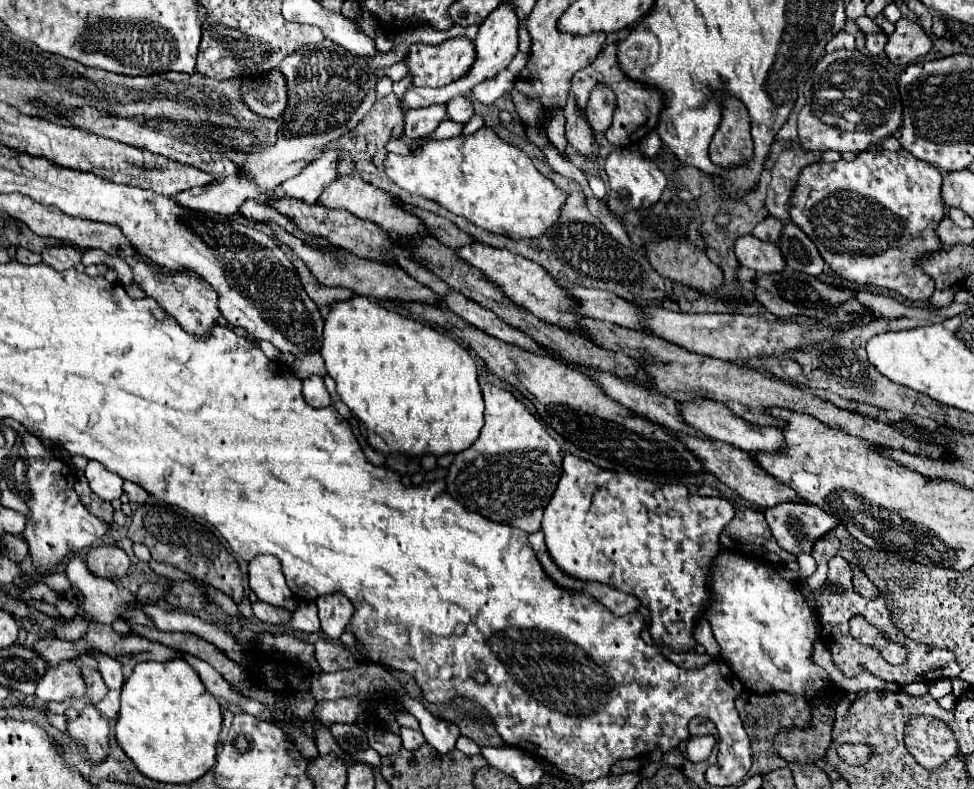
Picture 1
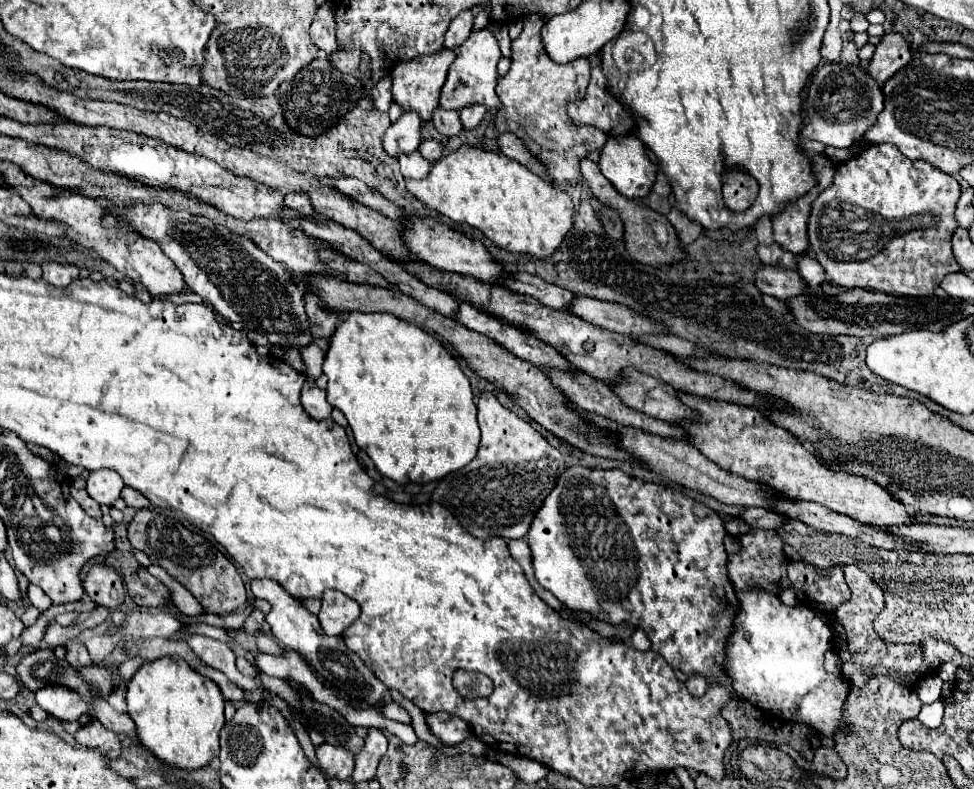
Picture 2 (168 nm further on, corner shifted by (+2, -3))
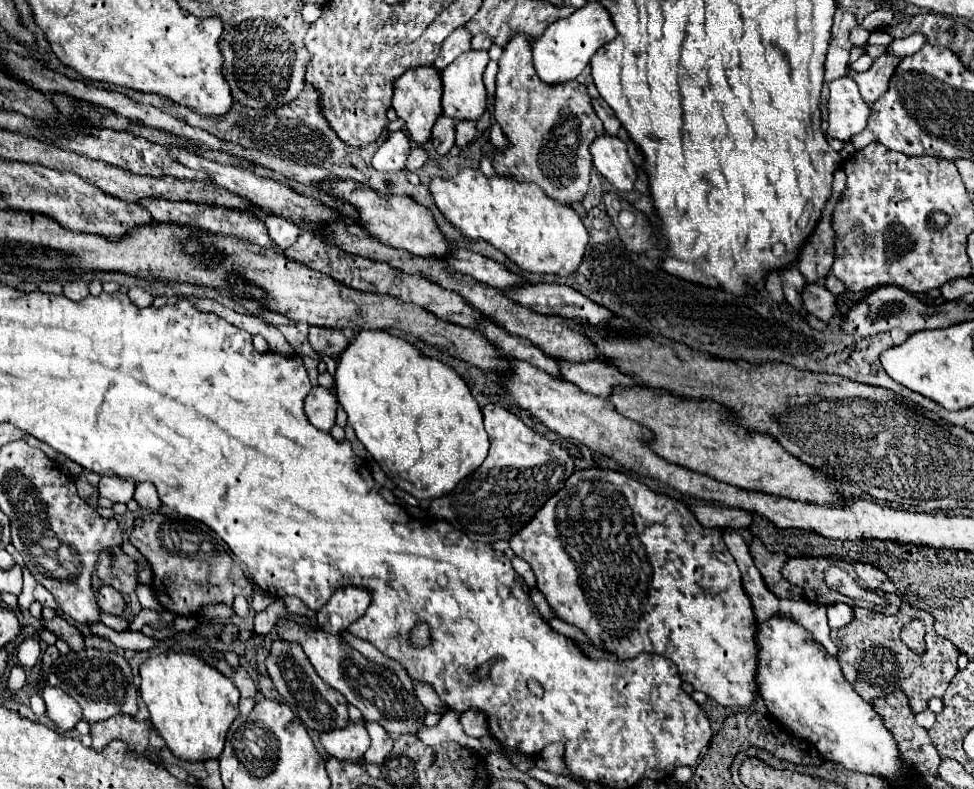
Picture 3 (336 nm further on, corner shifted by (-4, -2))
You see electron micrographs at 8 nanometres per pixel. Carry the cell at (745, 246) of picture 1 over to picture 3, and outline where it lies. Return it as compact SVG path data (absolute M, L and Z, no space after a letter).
M806 284L806 292L810 292L802 294L806 312L828 324L836 314L836 296L822 284Z

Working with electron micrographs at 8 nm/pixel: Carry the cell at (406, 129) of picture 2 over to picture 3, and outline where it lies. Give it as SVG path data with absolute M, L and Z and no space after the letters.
M400 130L388 136L388 140L378 148L378 152L372 158L372 166L380 172L396 172L404 170L404 162L410 154L410 140Z

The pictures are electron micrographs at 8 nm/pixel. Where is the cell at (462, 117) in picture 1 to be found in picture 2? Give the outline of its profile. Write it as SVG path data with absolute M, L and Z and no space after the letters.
M438 107L432 115L432 121L434 121L436 129L440 131L440 135L444 135L444 137L454 137L462 131L462 121L460 121L458 113L452 113L452 111Z

